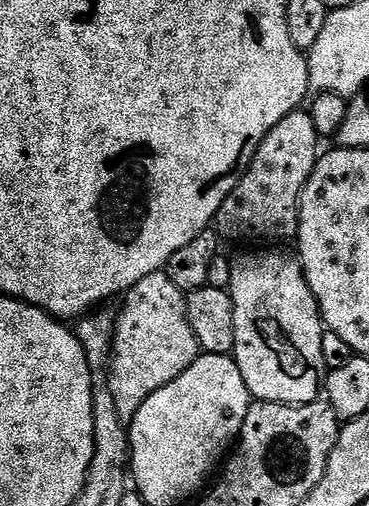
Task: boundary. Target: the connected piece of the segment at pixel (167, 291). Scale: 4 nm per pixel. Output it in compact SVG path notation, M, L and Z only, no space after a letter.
M163 271L141 277L123 301L123 312L118 312L115 321L107 387L113 393L117 413L124 421L130 421L157 389L181 377L199 359L201 348L187 320L185 292L177 289Z

